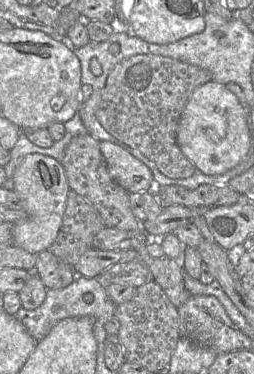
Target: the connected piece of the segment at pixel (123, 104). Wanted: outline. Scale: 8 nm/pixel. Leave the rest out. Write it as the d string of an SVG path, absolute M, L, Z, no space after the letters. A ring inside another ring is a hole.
M140 54L118 63L109 73L96 117L114 138L141 152L171 179L184 179L196 171L176 140L180 116L194 90L211 81L209 71L171 57Z

